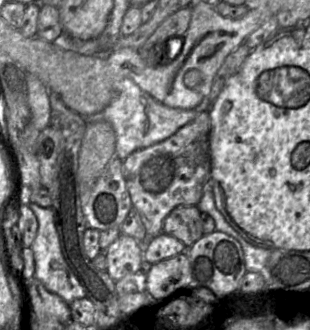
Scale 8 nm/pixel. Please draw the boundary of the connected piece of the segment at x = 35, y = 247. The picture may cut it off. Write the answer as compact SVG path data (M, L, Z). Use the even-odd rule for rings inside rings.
M28 202L29 208L38 220L38 231L31 249L35 261L35 277L51 292L59 295L65 302L86 297L86 290L67 262L61 247L60 236L55 223L52 207L41 207L33 202Z

